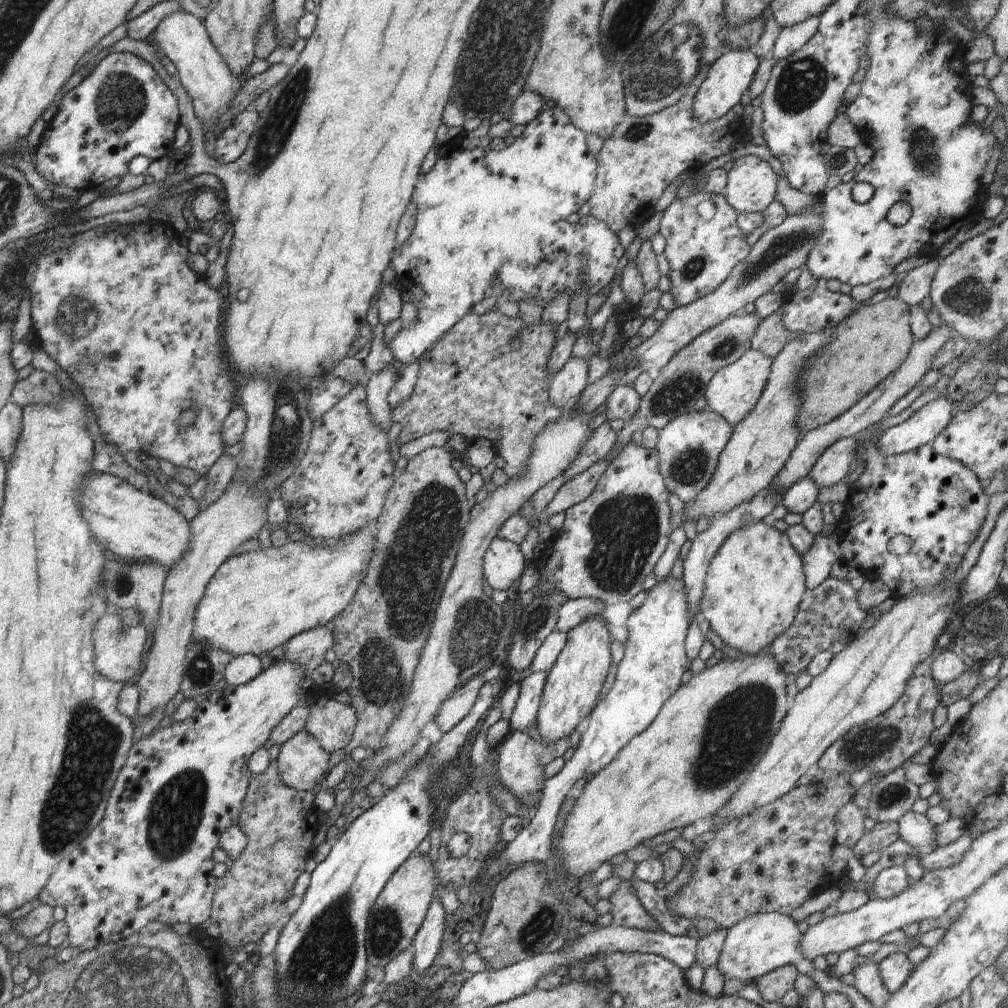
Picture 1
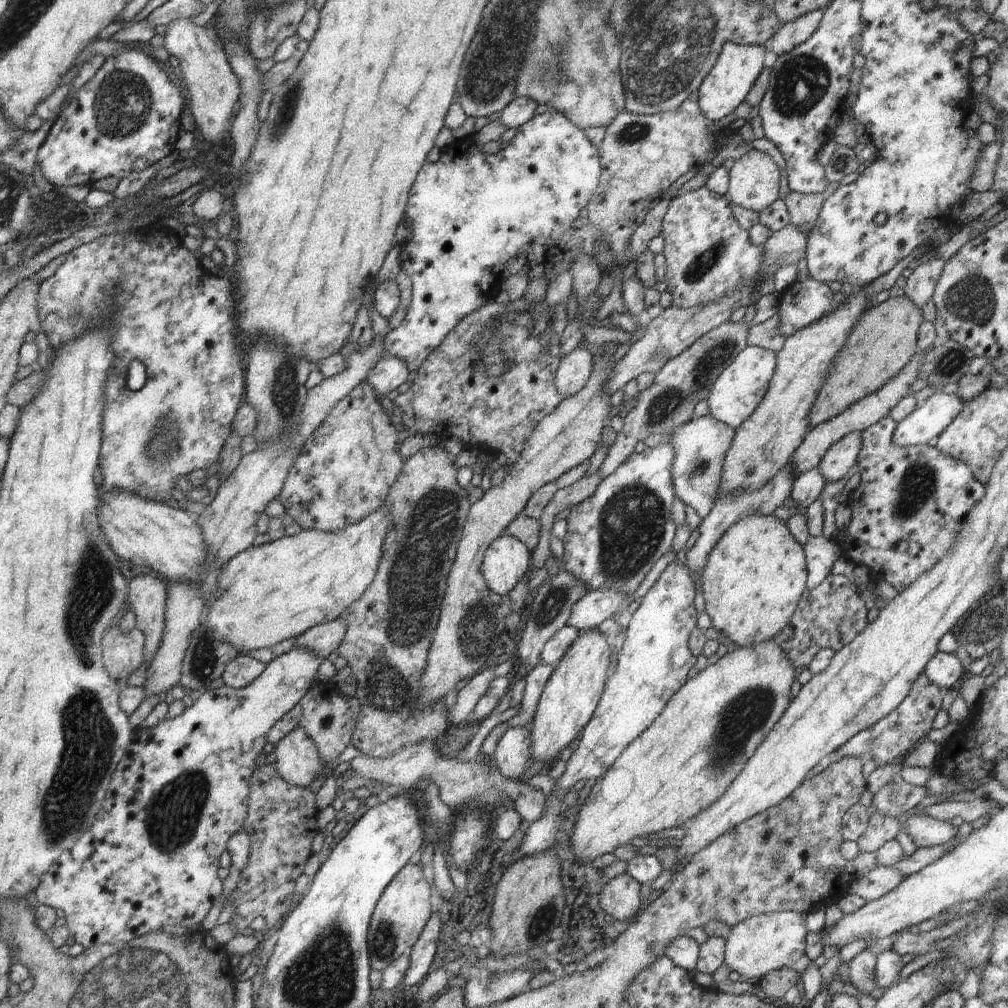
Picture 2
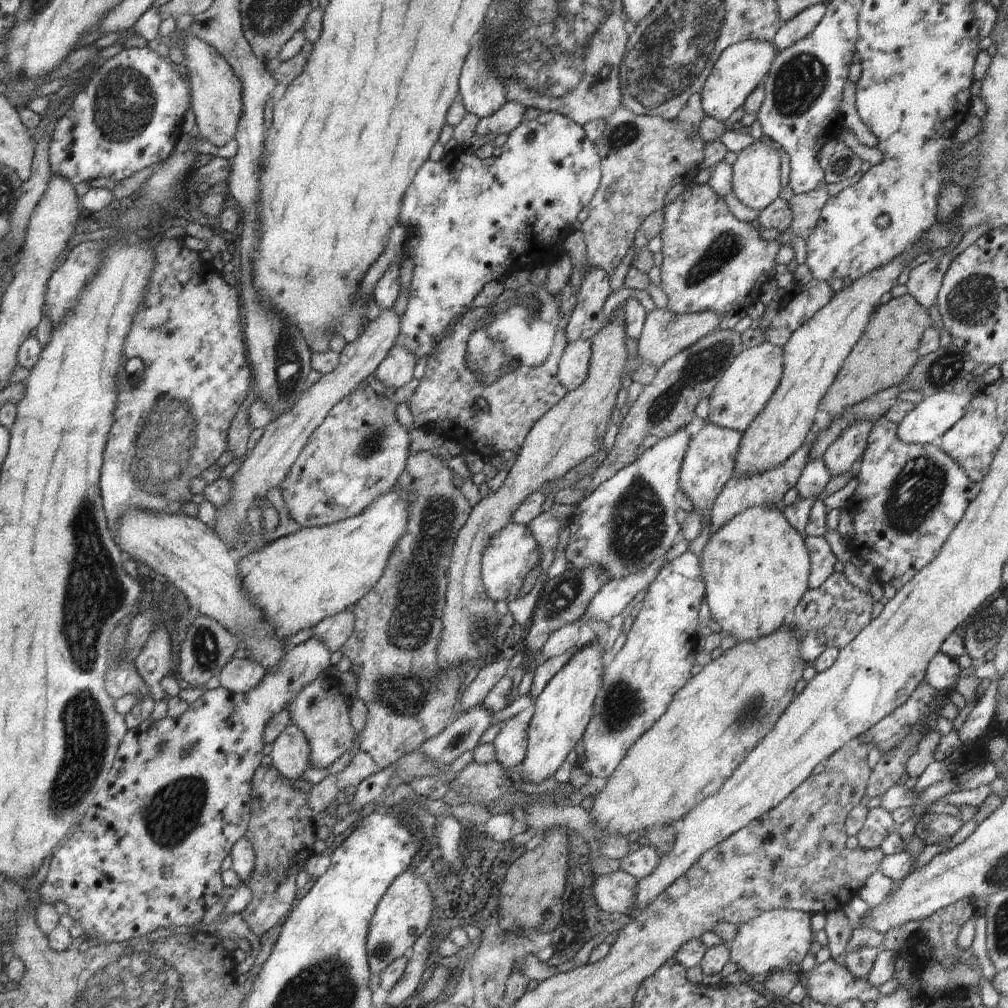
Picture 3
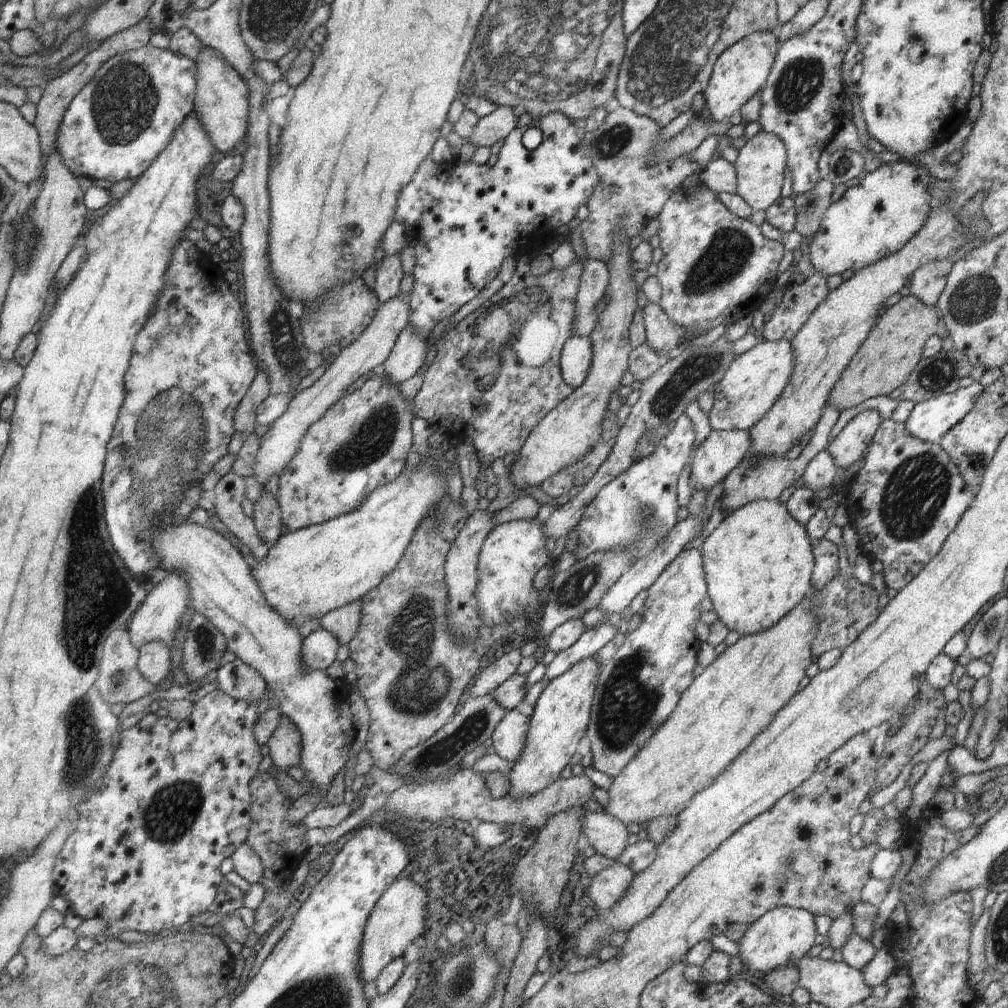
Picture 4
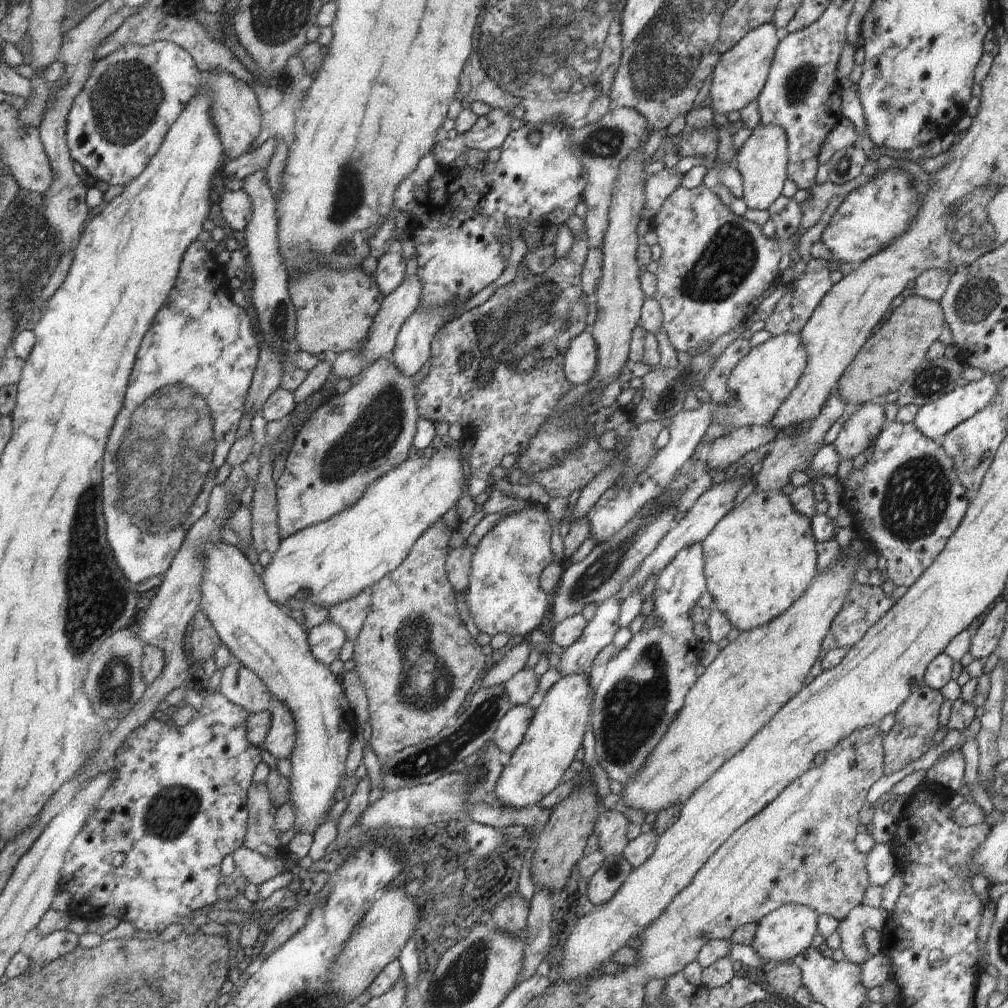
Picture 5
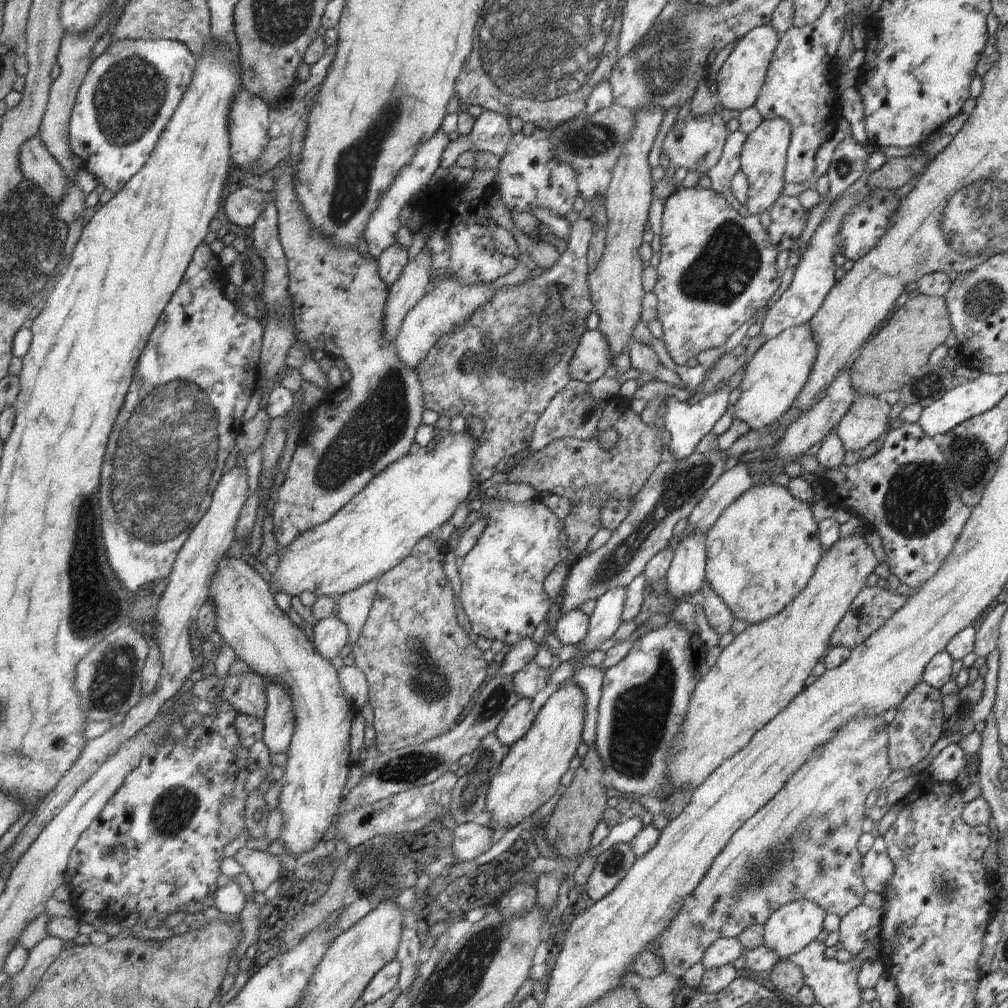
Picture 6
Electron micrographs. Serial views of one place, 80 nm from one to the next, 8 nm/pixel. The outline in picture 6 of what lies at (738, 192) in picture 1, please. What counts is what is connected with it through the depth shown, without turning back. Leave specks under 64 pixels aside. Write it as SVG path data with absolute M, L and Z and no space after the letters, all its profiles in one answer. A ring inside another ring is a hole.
M763 119L761 124L747 136L739 161L741 171L747 176L749 189L745 210L750 215L762 215L782 194L790 137L791 126L789 121L784 119Z

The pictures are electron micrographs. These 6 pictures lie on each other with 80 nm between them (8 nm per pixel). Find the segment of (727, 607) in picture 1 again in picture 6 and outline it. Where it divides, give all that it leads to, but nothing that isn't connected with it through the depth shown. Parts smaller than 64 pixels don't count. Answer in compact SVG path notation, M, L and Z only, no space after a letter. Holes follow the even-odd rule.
M766 480L763 481L762 486L749 488L728 506L723 512L723 515L718 518L716 524L713 524L712 528L706 533L705 543L707 550L705 582L708 583L710 588L724 601L724 604L727 604L727 607L732 611L735 618L744 620L744 622L748 622L748 624L751 625L758 624L760 621L765 621L767 618L776 616L778 612L782 612L808 584L817 564L820 562L822 554L822 544L818 536L818 525L816 521L814 521L810 504L796 500L796 497L786 487Z

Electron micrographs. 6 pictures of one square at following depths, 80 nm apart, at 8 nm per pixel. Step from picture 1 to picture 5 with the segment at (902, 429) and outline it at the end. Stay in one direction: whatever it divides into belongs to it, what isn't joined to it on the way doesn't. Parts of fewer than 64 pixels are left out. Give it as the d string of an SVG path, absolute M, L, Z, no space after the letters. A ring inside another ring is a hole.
M985 375L978 381L972 381L970 384L964 387L956 387L953 391L946 393L939 399L931 400L926 404L919 407L916 416L914 417L914 426L930 440L935 441L939 436L944 436L947 432L950 432L956 425L959 425L962 421L965 421L968 417L976 414L977 410L984 408L988 403L991 403L992 397L996 394L997 384L1003 378Z

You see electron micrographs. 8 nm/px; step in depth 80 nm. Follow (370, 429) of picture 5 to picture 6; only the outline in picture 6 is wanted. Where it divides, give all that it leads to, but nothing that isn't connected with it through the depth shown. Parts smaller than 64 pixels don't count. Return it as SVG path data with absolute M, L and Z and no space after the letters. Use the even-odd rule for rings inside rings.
M289 156L283 158L274 168L270 170L270 174L274 176L273 203L277 210L278 228L279 228L279 239L287 260L287 269L289 272L288 278L288 290L289 296L291 297L292 304L292 318L293 327L295 328L296 343L301 343L304 347L312 350L312 352L323 350L329 356L333 358L343 358L347 364L348 372L350 377L348 382L345 384L341 391L325 393L320 404L308 412L306 418L303 421L301 432L297 438L297 445L295 452L292 456L290 466L285 472L284 482L277 489L276 503L272 508L271 520L273 521L272 533L275 540L286 548L295 538L298 538L299 534L309 531L311 528L326 522L331 519L345 504L348 504L359 492L364 490L364 487L375 477L378 476L388 465L396 462L398 459L404 458L410 452L410 446L415 442L415 434L422 420L422 414L424 413L423 396L420 380L418 380L417 372L415 368L410 368L404 361L398 356L397 346L395 340L392 343L386 343L383 340L383 329L381 324L383 323L383 310L385 302L388 298L389 288L386 283L379 277L378 267L376 259L371 257L363 257L358 254L358 251L354 247L342 247L332 240L328 240L327 237L323 237L318 231L314 231L308 224L305 214L302 212L301 205L297 199L294 187L293 187L293 169L290 166L291 159Z

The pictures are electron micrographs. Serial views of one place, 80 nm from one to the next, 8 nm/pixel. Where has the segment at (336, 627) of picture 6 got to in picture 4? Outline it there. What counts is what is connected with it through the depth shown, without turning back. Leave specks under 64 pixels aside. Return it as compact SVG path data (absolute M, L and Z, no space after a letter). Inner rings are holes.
M318 629L301 644L299 657L308 669L325 671L336 659L339 646L338 639L331 632Z

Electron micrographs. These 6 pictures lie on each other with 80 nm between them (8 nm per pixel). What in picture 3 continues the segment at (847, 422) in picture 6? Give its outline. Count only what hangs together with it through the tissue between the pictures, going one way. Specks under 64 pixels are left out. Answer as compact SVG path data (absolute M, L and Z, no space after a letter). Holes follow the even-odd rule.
M869 421L852 423L830 444L823 454L823 461L831 476L846 474L858 462L868 444L868 435L872 428Z

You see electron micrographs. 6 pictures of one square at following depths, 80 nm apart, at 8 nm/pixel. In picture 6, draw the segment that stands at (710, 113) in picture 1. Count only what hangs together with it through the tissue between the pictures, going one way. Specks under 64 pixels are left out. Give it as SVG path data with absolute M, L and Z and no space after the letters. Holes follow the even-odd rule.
M768 24L753 28L735 44L728 58L724 60L716 78L715 100L722 104L723 108L742 111L750 106L755 106L772 55L778 46L779 37L780 34Z

